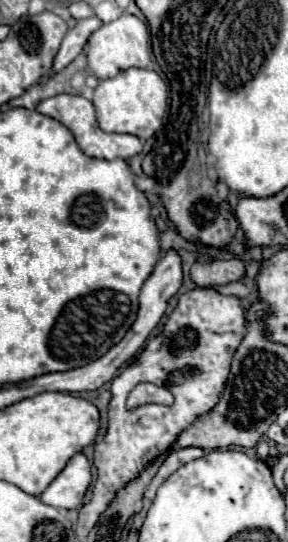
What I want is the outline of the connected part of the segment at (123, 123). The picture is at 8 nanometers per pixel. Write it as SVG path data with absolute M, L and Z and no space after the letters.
M125 69L113 79L99 81L93 95L99 127L107 133L131 133L139 139L149 139L163 125L167 111L167 87L163 79L151 69Z

